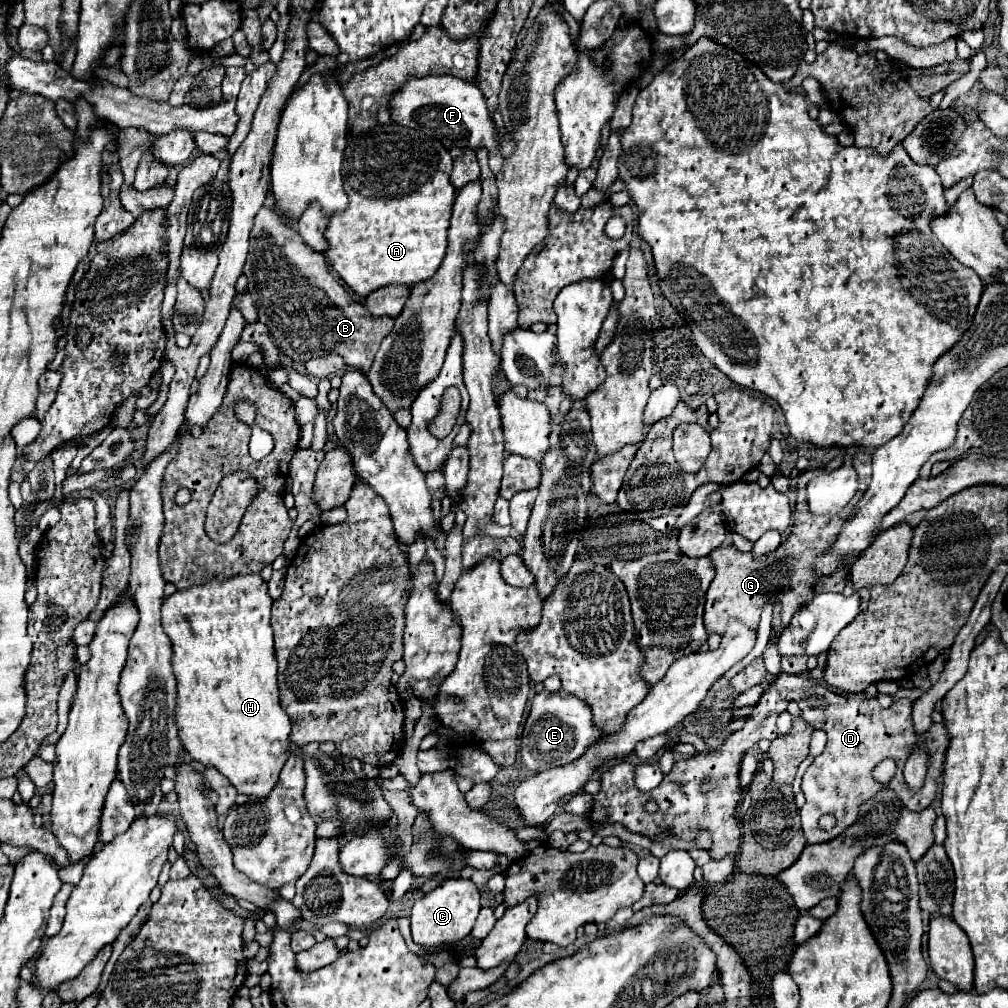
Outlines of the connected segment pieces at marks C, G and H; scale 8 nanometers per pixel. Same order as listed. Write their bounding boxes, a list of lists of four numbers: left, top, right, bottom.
[[411,878,481,948],[703,516,849,644],[161,574,291,798]]

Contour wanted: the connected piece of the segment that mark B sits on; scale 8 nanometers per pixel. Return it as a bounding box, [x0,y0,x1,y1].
[243,208,393,372]

